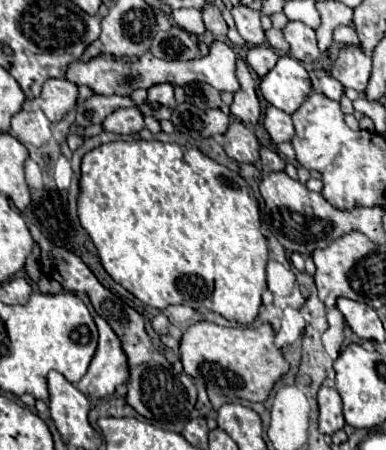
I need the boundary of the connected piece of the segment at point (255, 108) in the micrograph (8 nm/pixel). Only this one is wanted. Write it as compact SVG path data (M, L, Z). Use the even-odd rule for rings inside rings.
M238 57L236 61L236 77L240 89L234 93L234 103L230 105L230 111L246 123L256 123L260 119L260 103L256 97L256 85L250 75L250 67L242 57Z

